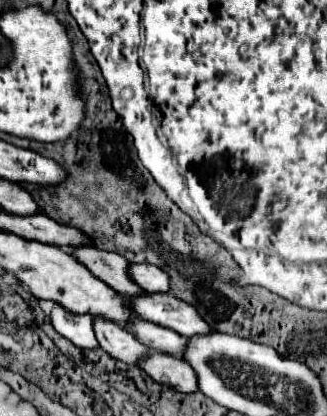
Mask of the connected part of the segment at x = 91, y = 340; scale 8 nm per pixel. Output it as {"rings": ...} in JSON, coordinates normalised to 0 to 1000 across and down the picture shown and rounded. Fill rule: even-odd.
{"rings":[[[162,728],[150,762],[156,762],[156,776],[174,791],[174,800],[205,810],[223,829],[235,829],[248,839],[303,834],[303,820],[284,796],[284,762],[266,762],[266,757],[229,762],[229,752],[205,752],[187,733],[168,733],[168,728]]]}

